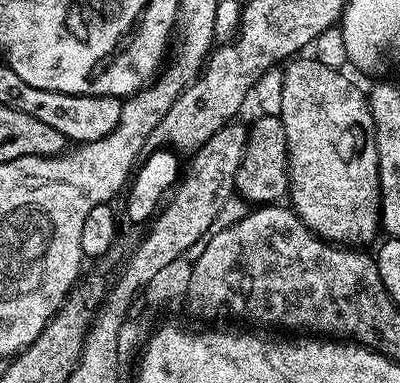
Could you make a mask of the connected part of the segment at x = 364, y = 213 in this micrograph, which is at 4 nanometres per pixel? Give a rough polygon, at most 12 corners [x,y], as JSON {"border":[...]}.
{"border":[[282,68],[289,206],[328,243],[381,231],[373,153],[313,147],[311,105],[344,72]]}

